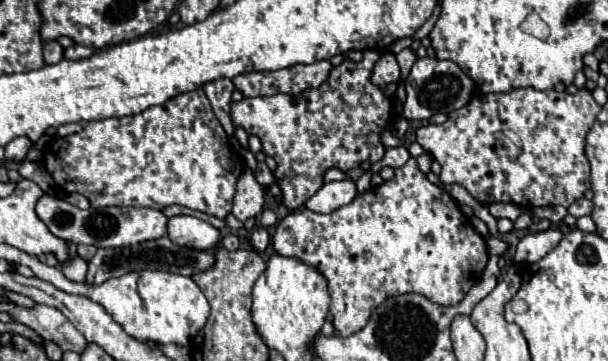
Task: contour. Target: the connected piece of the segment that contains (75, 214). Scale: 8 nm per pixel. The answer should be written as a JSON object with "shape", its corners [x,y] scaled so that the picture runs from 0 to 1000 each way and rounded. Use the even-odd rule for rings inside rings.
{"shape":[[[69,540],[59,562],[59,596],[76,618],[82,645],[105,668],[158,679],[158,684],[214,684],[234,668],[273,657],[276,601],[260,579],[237,573],[168,573],[168,579],[128,579],[105,551]]]}

